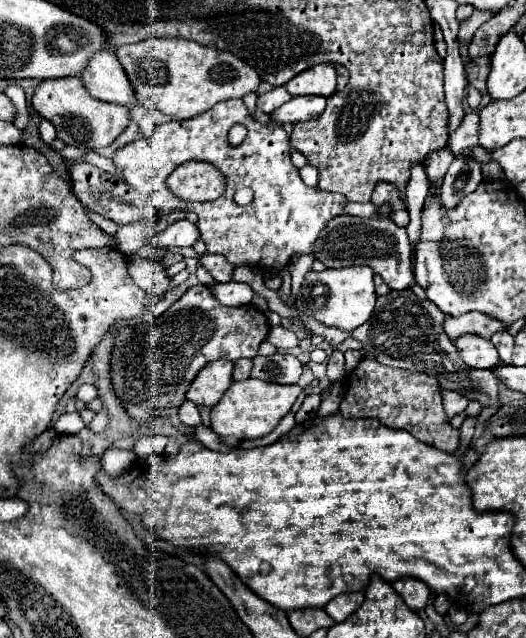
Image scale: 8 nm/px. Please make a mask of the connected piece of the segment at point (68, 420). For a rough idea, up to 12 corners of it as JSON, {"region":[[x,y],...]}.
{"region":[[67,412],[55,422],[59,434],[77,434],[83,424],[79,412]]}

